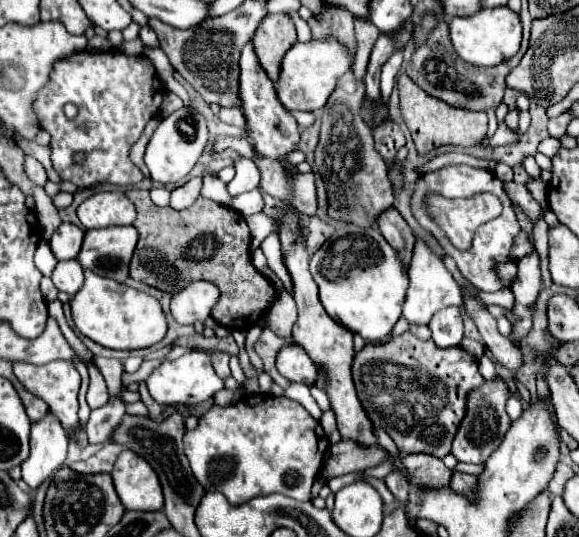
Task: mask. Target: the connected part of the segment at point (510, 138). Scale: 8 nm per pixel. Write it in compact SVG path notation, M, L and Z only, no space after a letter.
M502 121L498 123L498 128L495 134L488 138L484 138L480 143L482 147L505 146L517 143L520 136L515 134L511 129Z

